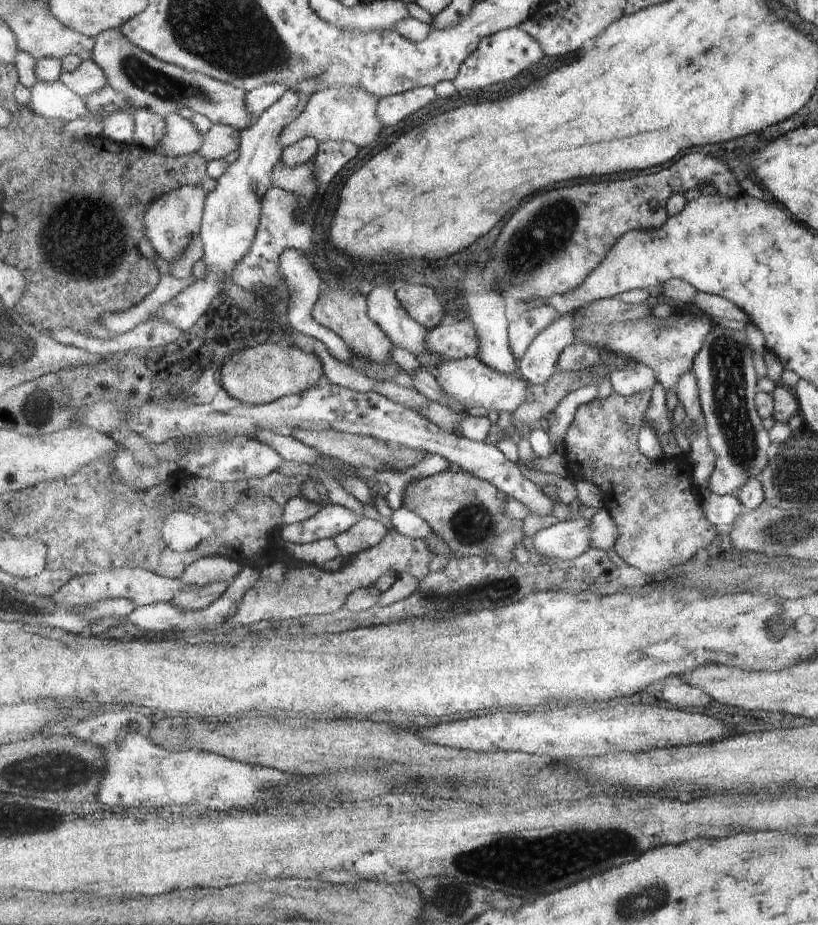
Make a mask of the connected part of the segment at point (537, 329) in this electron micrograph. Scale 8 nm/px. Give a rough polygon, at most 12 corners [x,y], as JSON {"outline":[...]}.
{"outline":[[541,304],[509,326],[517,362],[535,337],[559,317]]}

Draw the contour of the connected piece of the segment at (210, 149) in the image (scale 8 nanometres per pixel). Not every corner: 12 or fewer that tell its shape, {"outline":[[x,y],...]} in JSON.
{"outline":[[214,124],[199,153],[207,162],[240,147],[238,128]]}

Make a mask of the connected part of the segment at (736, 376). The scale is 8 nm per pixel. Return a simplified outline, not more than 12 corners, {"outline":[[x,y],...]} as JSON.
{"outline":[[713,323],[695,357],[716,456],[731,495],[767,464],[746,334]]}

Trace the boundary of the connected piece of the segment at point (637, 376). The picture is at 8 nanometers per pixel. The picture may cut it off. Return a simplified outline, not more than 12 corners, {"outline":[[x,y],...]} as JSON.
{"outline":[[643,363],[611,370],[613,392],[628,397],[657,388],[657,373]]}

